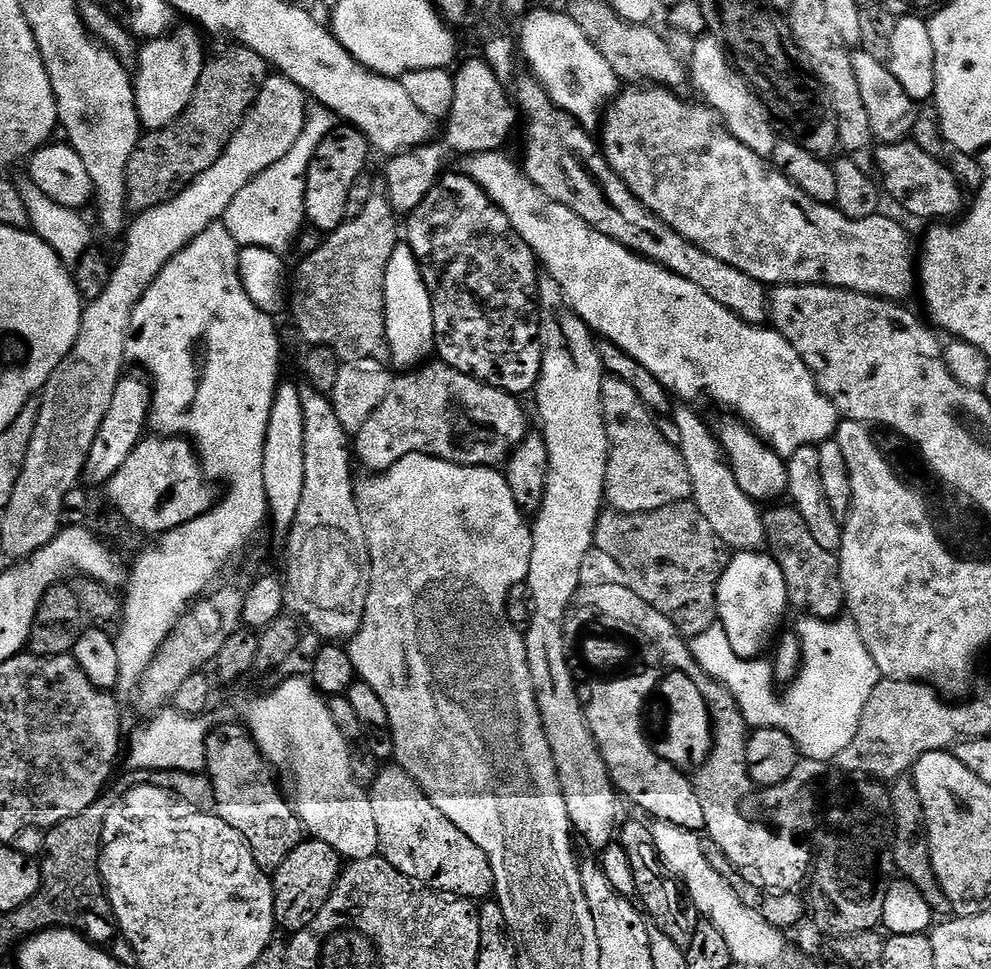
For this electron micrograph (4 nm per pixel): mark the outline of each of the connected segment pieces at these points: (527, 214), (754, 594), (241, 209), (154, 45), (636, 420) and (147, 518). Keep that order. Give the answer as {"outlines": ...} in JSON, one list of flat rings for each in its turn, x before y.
{"outlines":[[[503,151,465,155,463,175,469,176,480,189,510,218,512,229,531,246,537,261,554,278,567,307,580,317,582,323,597,337,618,346,630,358,637,360,662,382,669,393,684,402,697,402,709,396,716,404,729,408,748,425,780,457,793,456,798,450,819,446,836,435,842,419,840,411,820,392,812,372,802,362,798,350,786,338,768,326,747,324,726,306,718,306,710,294,698,290,694,282,686,282,678,274,628,251,606,234,594,230,590,222,582,222,570,206,548,200,534,182,524,174,519,163,504,157]],[[764,550,736,552,729,559,718,582,716,615,726,630,726,638,730,638,730,650,738,654,738,658,754,660,763,657,768,643,770,648,777,639,781,631,780,619,789,608,786,578,782,578,782,570,771,554]],[[316,106,307,113,302,134,298,134,298,142,290,149,286,158,274,162,270,170,262,170,258,178,254,178,230,202,222,221,224,228,241,248,265,247,266,250,279,254,287,254,299,241,306,228,304,207,306,206,306,174,310,162,314,158,314,150,337,127,337,117,329,108]],[[173,27,158,39,145,41,144,48,140,54,137,53,138,70,133,77,135,105,138,106,141,127,147,131,156,131,173,124,190,104,190,98,194,98,198,78,202,78,206,55,204,44,200,41,201,33,195,27,192,28]],[[605,375,602,382,602,414,608,435,608,469,604,483,604,495,607,503,615,511,626,514,642,514,670,506,674,502,691,500,692,483,690,470,682,458,679,447,673,444,667,435,659,432,658,420,651,408,647,408,638,398,638,393,617,376]],[[171,434,165,435,165,440,151,436,134,446,118,474,108,480,106,491,113,510,134,531,156,538,165,532,173,532,186,522,194,522,194,518,202,518,212,508,214,495,213,485,200,467,193,441]]]}

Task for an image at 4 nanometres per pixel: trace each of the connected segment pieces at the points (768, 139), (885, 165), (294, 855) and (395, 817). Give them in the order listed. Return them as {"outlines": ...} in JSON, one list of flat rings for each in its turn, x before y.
{"outlines":[[[705,34,695,41,696,44,692,48,692,64,690,63,690,84,700,91,699,99,708,107,713,108,724,122,725,128,734,137,738,138,738,142,742,142,742,146,746,146,750,150,754,150,754,154,770,158,774,154,774,146,778,139,778,133,775,123,770,113,768,113,768,105,752,91,751,86,746,83,744,77,732,67,731,60,728,59,727,52,716,41,716,37,711,34]],[[911,142,880,144,875,152,876,168,880,171,878,180,887,199,889,196,894,203,901,204,910,215,920,220,932,220,928,222,948,222,965,211,966,193,958,186,947,163,926,154,926,150]],[[305,838,294,850,282,866,271,873,272,889,274,890,274,914,276,927,288,931,288,934,301,932,314,918,318,918,318,910,326,906,334,886,342,871,342,858,326,842,315,838]],[[384,766,370,784,370,799,374,823,378,826,379,855,394,870,406,878,447,896,463,896,473,902,484,902,494,892,494,872,486,854,430,798,399,766]]]}

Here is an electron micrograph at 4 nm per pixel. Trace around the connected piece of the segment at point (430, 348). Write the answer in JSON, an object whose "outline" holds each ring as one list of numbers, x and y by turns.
{"outline":[[407,242,397,243,394,254,390,254,390,266,386,266,386,338,387,359,392,360,394,367,400,368,396,370,415,370,436,350,436,327,430,294]]}

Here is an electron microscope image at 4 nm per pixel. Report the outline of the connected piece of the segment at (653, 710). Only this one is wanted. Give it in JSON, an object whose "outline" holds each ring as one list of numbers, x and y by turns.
{"outline":[[669,671,665,676,668,677,659,681,647,705,646,728,653,750,666,762,670,762,670,766,688,774,708,761,712,749,712,715,702,698,702,690,698,690,691,678,674,671]]}

